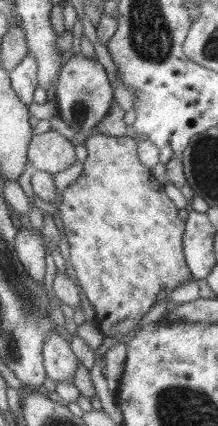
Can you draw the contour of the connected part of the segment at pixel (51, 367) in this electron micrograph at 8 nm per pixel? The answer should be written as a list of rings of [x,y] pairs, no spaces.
[[[58,334],[46,337],[42,355],[47,378],[56,383],[70,382],[80,366],[80,362],[72,353],[69,343]]]

